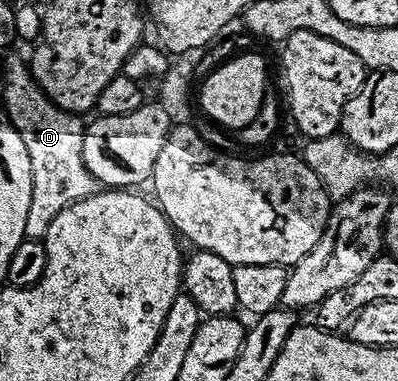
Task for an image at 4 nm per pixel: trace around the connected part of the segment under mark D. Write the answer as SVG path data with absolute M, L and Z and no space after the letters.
M24 104L20 108L18 121L20 137L26 142L26 154L30 154L30 170L32 171L32 193L30 194L30 214L26 214L25 237L29 241L45 239L48 236L50 222L66 206L98 191L98 185L90 170L86 170L86 162L82 158L82 142L84 141L85 121L79 115L62 112L55 106L31 108Z

